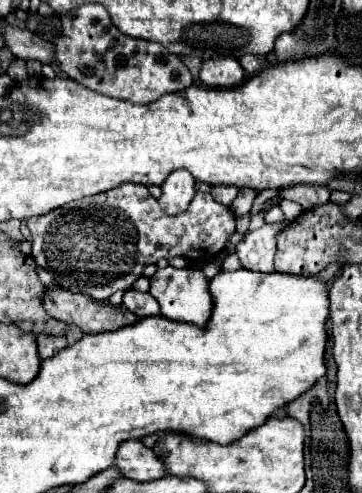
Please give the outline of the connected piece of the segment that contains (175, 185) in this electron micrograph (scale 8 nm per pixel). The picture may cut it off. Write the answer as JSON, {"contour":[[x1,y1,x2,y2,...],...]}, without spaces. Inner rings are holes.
{"contour":[[184,169,172,171,160,187,162,187,162,197,158,199,158,203,168,215,182,213,196,195,196,179]]}

